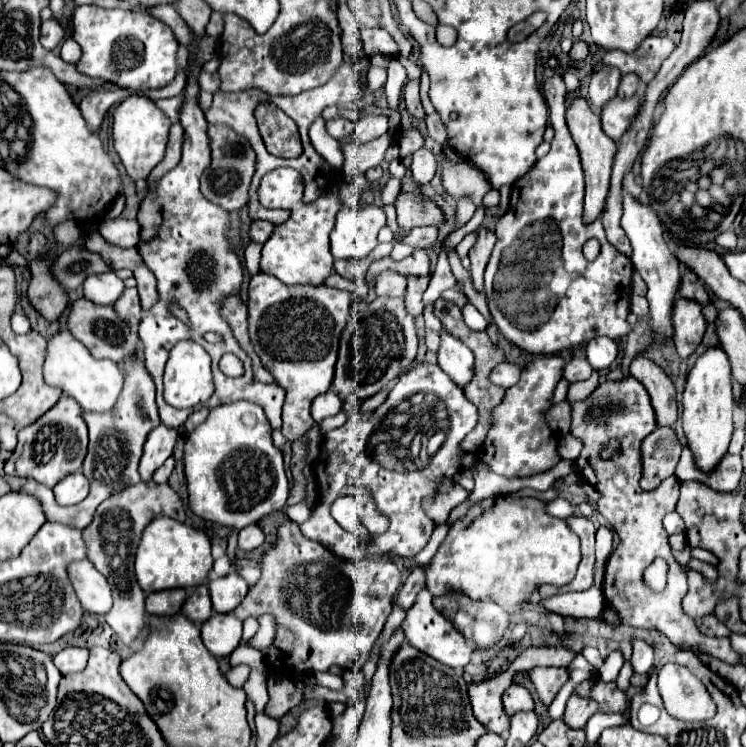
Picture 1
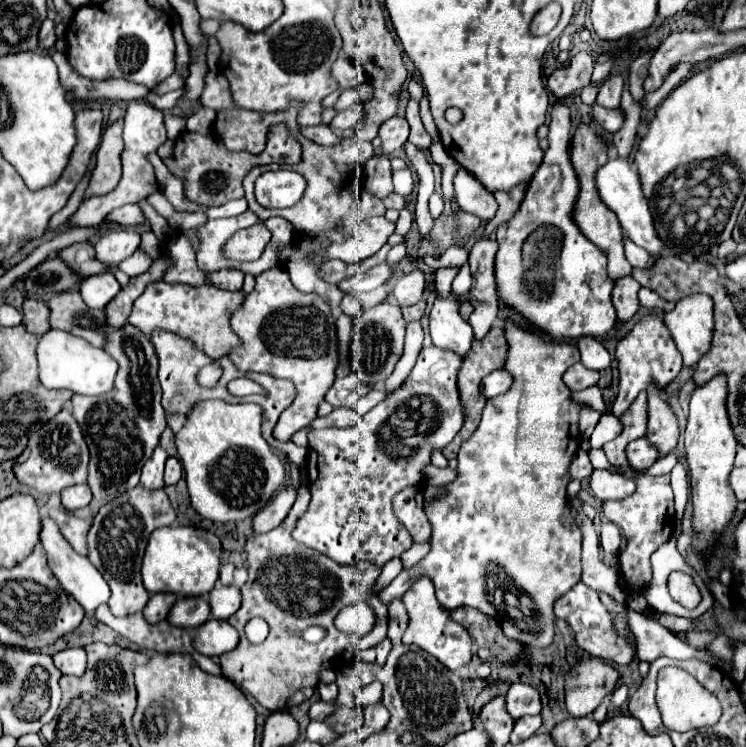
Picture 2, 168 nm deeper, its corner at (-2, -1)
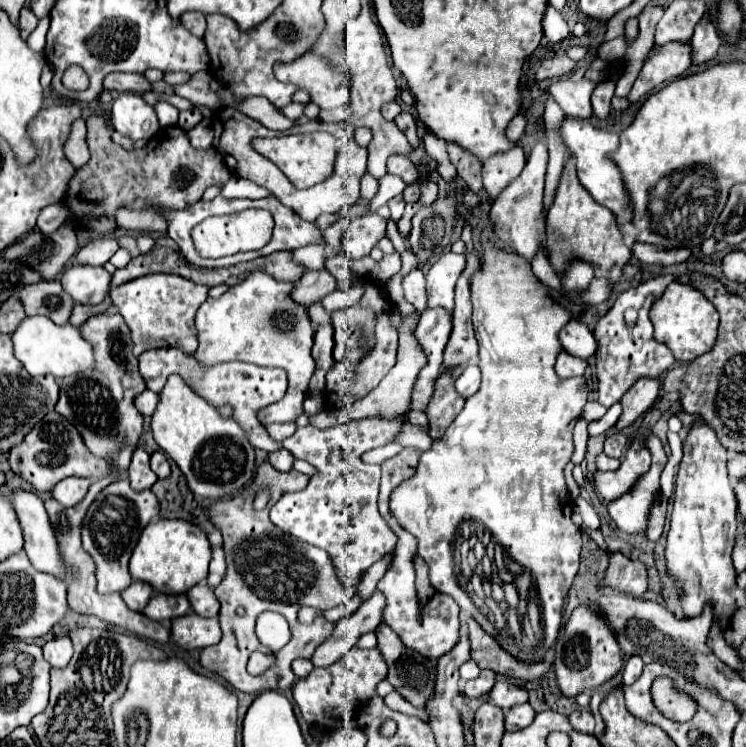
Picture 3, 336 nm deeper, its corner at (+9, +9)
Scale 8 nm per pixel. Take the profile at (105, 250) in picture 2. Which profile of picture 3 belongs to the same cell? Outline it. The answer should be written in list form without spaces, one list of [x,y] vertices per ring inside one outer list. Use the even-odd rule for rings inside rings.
[[[99,235],[91,239],[83,249],[77,251],[77,261],[81,265],[103,265],[119,249],[119,243],[113,235]]]

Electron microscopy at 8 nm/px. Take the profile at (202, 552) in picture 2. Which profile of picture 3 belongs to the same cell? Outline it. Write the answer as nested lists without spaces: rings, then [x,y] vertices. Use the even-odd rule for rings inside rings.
[[[155,519],[143,529],[133,549],[129,573],[133,581],[145,581],[159,593],[187,593],[193,585],[207,577],[209,561],[211,545],[197,525],[181,519]]]

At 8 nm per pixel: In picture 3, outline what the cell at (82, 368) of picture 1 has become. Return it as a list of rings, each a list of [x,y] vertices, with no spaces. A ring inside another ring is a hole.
[[[27,317],[17,331],[13,333],[15,343],[15,357],[23,363],[29,375],[53,375],[53,377],[69,377],[83,373],[93,367],[93,347],[81,337],[79,329],[73,325],[55,325],[49,317]]]

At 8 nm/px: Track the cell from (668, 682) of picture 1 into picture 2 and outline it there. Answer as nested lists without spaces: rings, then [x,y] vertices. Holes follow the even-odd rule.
[[[664,667],[658,673],[658,691],[656,691],[656,703],[662,715],[664,725],[670,731],[690,731],[700,727],[710,727],[720,719],[720,703],[716,697],[706,691],[692,675],[678,669],[678,667]]]

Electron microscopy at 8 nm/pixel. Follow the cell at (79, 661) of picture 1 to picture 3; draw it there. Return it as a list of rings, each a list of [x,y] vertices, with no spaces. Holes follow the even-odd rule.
[[[57,637],[57,639],[51,639],[43,645],[43,655],[51,663],[51,667],[63,669],[71,661],[73,645],[71,645],[69,637]]]

